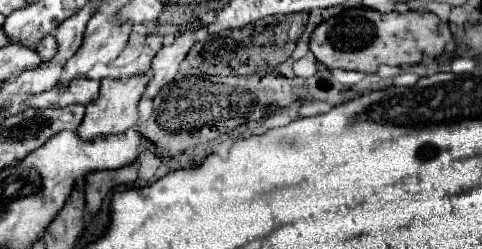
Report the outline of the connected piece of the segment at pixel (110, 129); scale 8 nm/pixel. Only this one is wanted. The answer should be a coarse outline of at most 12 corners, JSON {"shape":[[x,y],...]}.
{"shape":[[147,74],[103,78],[81,138],[119,134],[137,122]]}

